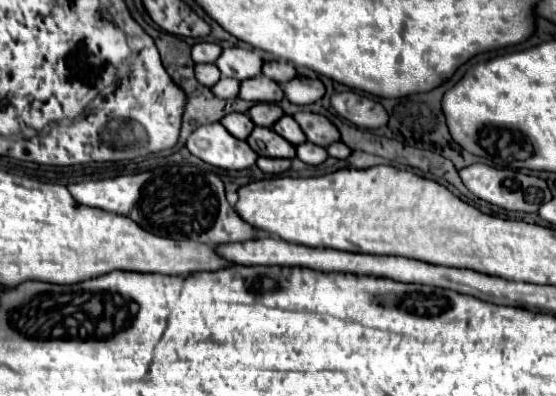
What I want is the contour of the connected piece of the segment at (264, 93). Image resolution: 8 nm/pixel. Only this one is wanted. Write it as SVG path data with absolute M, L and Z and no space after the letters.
M256 75L256 77L244 79L240 83L238 97L244 101L254 101L254 103L278 103L284 97L284 93L276 81Z

